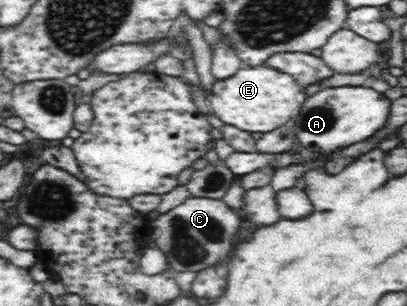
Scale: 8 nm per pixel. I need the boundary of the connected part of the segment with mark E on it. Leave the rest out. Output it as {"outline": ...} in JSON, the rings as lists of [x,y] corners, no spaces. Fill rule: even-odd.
{"outline":[[[266,64],[240,68],[232,77],[216,80],[212,88],[213,92],[207,99],[214,116],[248,133],[271,132],[287,124],[299,112],[302,99],[291,76]]]}

